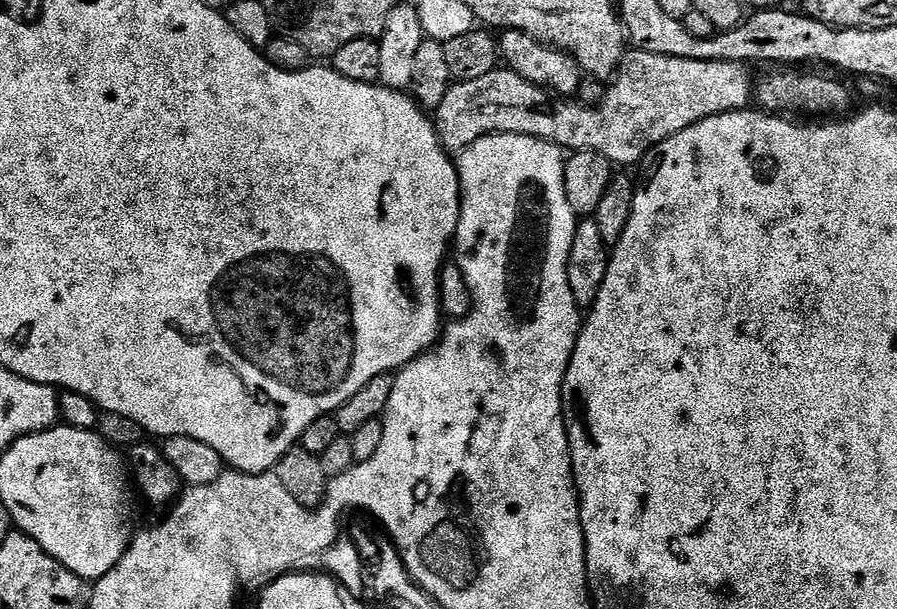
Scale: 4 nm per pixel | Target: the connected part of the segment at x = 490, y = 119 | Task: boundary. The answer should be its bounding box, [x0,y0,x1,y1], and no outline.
[434,50,754,166]

